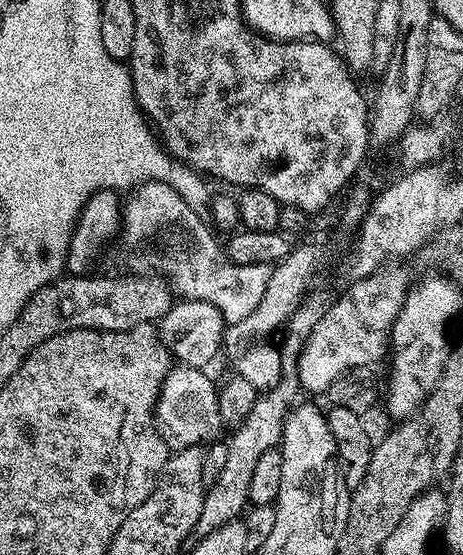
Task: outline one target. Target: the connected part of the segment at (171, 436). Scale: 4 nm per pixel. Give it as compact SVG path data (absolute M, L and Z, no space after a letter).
M176 364L165 375L163 386L159 388L159 398L155 400L153 424L168 450L188 449L214 442L220 436L219 429L224 428L217 411L219 394L216 382L211 382L205 374L203 369Z

